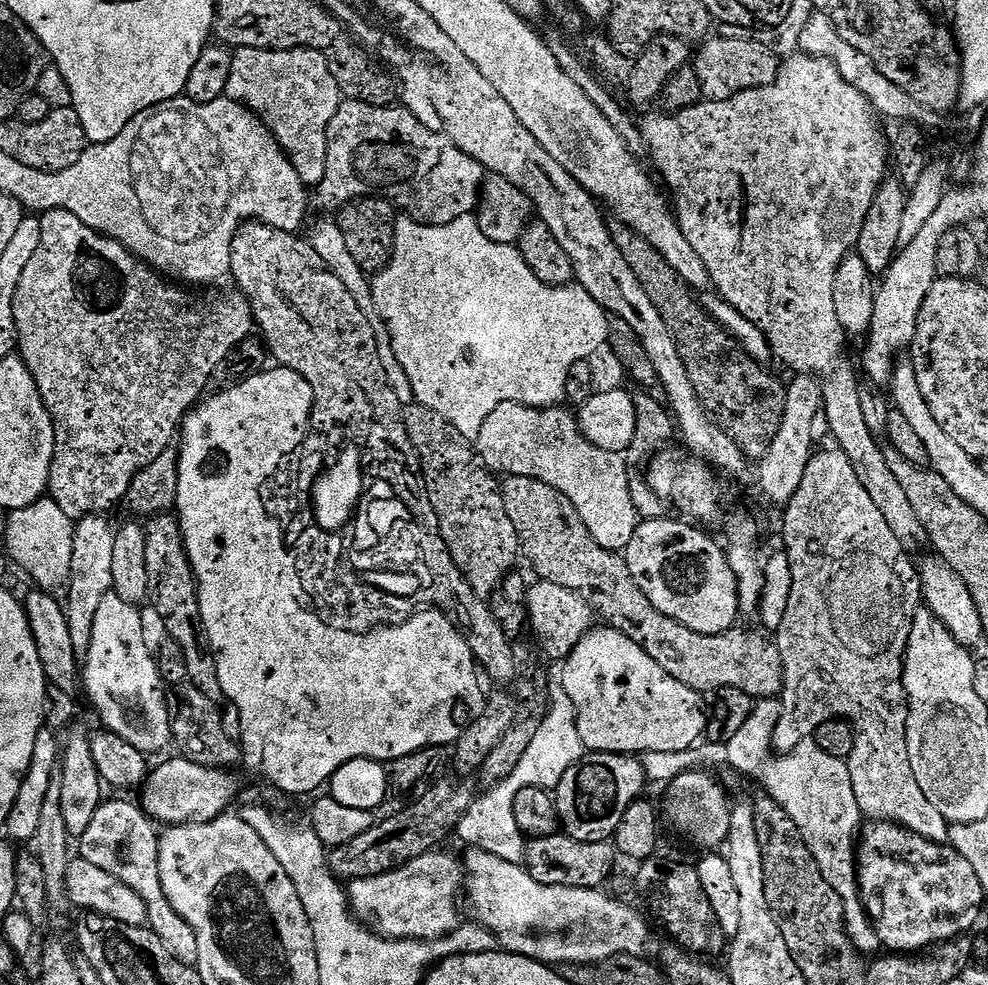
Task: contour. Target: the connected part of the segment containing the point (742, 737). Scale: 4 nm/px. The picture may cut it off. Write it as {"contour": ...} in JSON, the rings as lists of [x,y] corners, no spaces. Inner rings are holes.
{"contour":[[[753,707],[750,718],[746,718],[746,726],[742,726],[742,730],[738,730],[728,743],[732,752],[731,767],[764,779],[763,791],[776,800],[790,818],[794,818],[794,826],[798,826],[810,854],[814,854],[814,862],[818,862],[822,878],[826,878],[826,882],[834,886],[834,894],[842,898],[844,929],[852,944],[861,954],[879,953],[882,945],[860,900],[860,885],[856,879],[856,849],[862,817],[854,798],[848,765],[838,758],[830,758],[830,754],[826,754],[826,750],[817,746],[812,738],[803,740],[792,752],[777,755],[777,760],[768,760],[770,712],[768,716],[764,708],[767,707]]]}

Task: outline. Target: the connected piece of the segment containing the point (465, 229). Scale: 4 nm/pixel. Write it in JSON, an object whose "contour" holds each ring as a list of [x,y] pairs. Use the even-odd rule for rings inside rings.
{"contour":[[[475,215],[463,216],[452,224],[421,224],[419,220],[400,218],[396,221],[396,237],[392,247],[392,260],[381,272],[371,277],[372,281],[372,308],[374,312],[384,319],[388,327],[388,340],[392,343],[392,356],[396,359],[398,367],[404,371],[408,384],[412,387],[415,403],[434,410],[434,414],[442,414],[452,426],[463,428],[478,428],[491,412],[486,404],[480,404],[480,408],[472,408],[468,412],[468,404],[464,404],[464,413],[458,412],[460,400],[496,400],[499,404],[506,404],[509,399],[528,401],[532,404],[543,404],[545,408],[558,406],[565,401],[566,380],[569,378],[570,367],[579,360],[587,360],[598,346],[608,343],[608,318],[602,305],[594,302],[586,290],[575,283],[566,284],[562,288],[551,288],[538,278],[526,266],[519,247],[510,244],[490,242],[486,234],[478,226]]]}

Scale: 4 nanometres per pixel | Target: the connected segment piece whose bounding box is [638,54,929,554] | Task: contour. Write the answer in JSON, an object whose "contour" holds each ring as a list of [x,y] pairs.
{"contour":[[[803,54],[787,57],[781,63],[774,82],[761,88],[742,90],[742,94],[734,94],[734,98],[725,100],[703,99],[699,104],[690,106],[681,112],[659,111],[649,111],[647,113],[649,116],[644,121],[642,119],[639,121],[638,127],[644,136],[647,155],[652,155],[653,166],[660,171],[661,178],[668,183],[668,188],[672,191],[670,200],[674,205],[676,221],[680,224],[682,234],[686,234],[686,242],[690,242],[690,246],[694,246],[698,258],[702,258],[702,266],[706,266],[712,279],[712,288],[715,289],[721,300],[734,306],[734,310],[738,310],[738,314],[742,314],[742,318],[754,322],[754,326],[758,326],[758,330],[762,330],[762,334],[768,340],[768,345],[772,348],[772,355],[777,361],[780,359],[786,367],[793,368],[793,373],[808,373],[809,376],[822,378],[823,412],[826,414],[831,439],[833,441],[836,439],[835,447],[844,452],[846,458],[850,458],[850,466],[854,466],[854,474],[858,474],[858,482],[862,482],[862,487],[866,489],[866,494],[870,494],[875,508],[882,513],[882,518],[886,518],[886,526],[890,526],[890,530],[894,530],[894,538],[898,538],[898,542],[902,542],[902,546],[910,554],[917,554],[916,552],[922,551],[923,548],[927,549],[929,543],[926,526],[922,526],[918,514],[914,514],[910,501],[906,499],[906,494],[902,491],[902,486],[898,486],[898,478],[894,478],[894,474],[890,474],[890,466],[886,463],[884,451],[878,438],[866,426],[860,401],[862,380],[858,372],[858,377],[856,377],[855,370],[846,361],[841,360],[844,356],[846,334],[842,330],[842,322],[838,322],[838,314],[834,311],[834,278],[838,274],[838,266],[842,266],[842,262],[847,256],[853,255],[858,242],[858,234],[862,234],[862,222],[866,220],[866,213],[870,210],[870,202],[874,202],[874,194],[878,194],[878,190],[884,185],[890,172],[890,140],[888,136],[884,137],[882,126],[884,124],[881,117],[877,115],[871,101],[842,78],[835,62]]]}

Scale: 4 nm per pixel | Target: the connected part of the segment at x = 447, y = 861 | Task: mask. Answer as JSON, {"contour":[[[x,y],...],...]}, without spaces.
{"contour":[[[433,850],[386,874],[351,881],[346,891],[353,916],[373,932],[389,940],[438,942],[461,924],[460,904],[462,908],[465,888],[463,863],[447,856],[444,850]]]}

